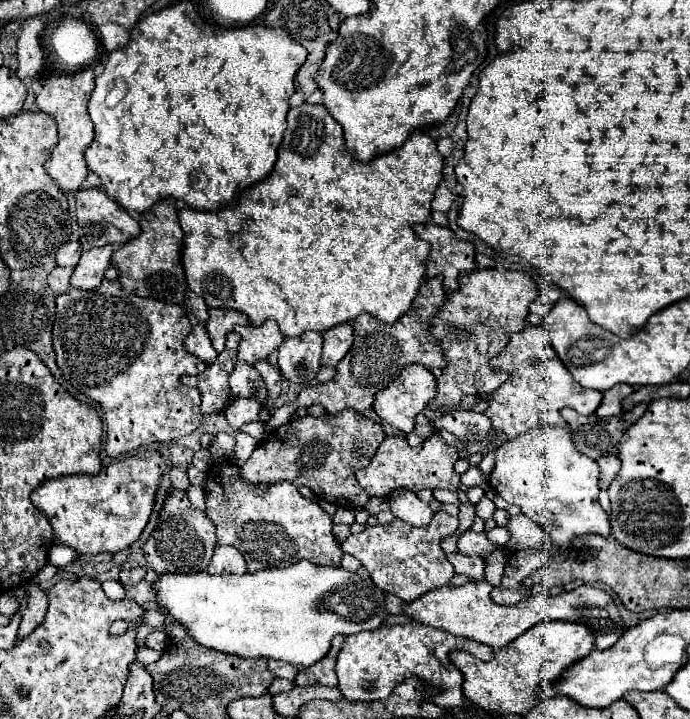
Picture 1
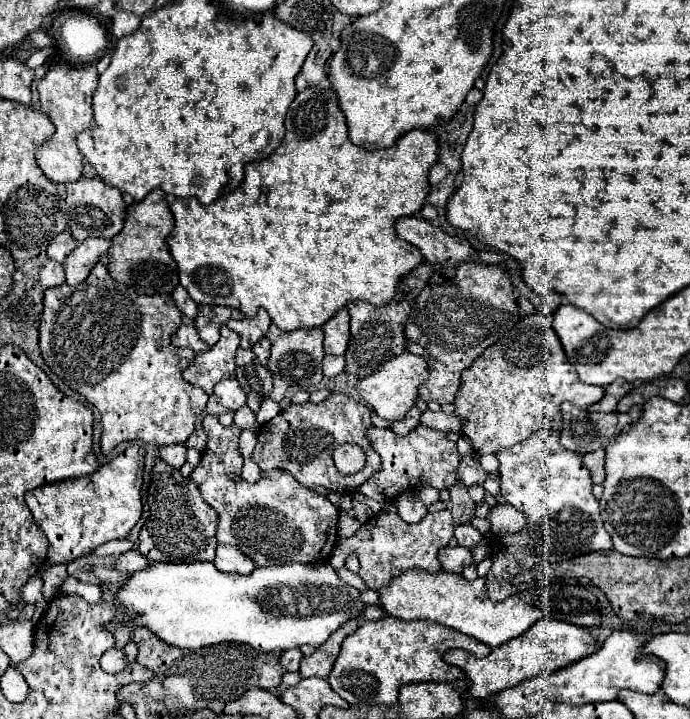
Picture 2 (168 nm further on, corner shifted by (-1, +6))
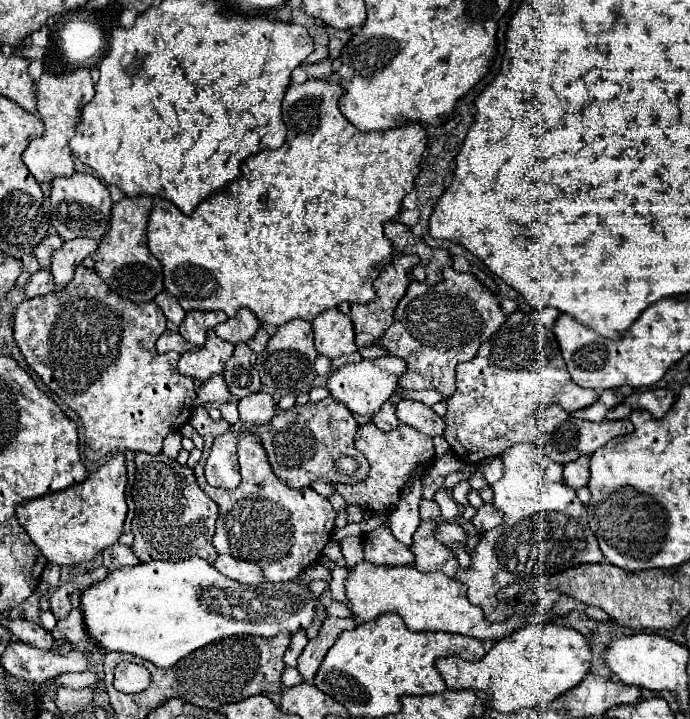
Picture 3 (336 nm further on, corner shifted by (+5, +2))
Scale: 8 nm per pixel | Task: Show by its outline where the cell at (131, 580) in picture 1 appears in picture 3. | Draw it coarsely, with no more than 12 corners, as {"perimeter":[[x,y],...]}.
{"perimeter":[[120,543],[104,549],[108,573],[140,563],[130,547]]}

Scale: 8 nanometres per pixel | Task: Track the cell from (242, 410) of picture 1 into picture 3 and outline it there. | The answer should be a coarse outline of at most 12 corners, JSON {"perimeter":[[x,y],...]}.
{"perimeter":[[224,377],[200,385],[196,405],[224,405],[230,401]]}

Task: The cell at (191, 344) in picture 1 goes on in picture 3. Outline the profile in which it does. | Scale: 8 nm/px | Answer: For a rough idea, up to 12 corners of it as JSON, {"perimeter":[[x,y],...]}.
{"perimeter":[[166,331],[158,341],[160,353],[196,351],[178,331]]}

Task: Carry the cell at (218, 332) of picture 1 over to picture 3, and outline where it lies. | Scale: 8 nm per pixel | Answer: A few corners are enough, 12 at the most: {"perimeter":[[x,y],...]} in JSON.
{"perimeter":[[188,311],[180,325],[186,341],[202,347],[206,331],[228,317],[222,311]]}

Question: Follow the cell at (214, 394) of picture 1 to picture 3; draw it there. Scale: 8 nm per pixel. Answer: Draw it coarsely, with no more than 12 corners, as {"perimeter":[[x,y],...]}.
{"perimeter":[[208,331],[202,349],[184,353],[178,371],[200,383],[224,373],[234,345]]}

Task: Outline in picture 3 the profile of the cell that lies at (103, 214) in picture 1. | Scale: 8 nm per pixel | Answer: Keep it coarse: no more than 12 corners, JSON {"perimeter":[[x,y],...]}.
{"perimeter":[[92,175],[52,181],[50,219],[62,241],[100,241],[110,191]]}

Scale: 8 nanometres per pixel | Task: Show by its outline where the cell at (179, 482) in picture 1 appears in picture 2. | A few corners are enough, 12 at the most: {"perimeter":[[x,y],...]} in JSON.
{"perimeter":[[166,445],[158,453],[174,469],[186,463],[186,445]]}

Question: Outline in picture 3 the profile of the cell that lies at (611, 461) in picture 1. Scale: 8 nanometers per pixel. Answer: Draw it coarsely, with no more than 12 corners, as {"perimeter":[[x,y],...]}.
{"perimeter":[[590,457],[564,465],[564,483],[582,487],[590,481]]}

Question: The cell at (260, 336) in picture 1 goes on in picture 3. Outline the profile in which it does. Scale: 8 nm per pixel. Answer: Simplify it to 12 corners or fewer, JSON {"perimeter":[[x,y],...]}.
{"perimeter":[[250,309],[216,325],[218,337],[238,345],[252,339],[260,321]]}

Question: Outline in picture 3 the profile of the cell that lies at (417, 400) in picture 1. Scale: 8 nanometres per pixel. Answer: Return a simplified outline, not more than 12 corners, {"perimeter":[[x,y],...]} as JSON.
{"perimeter":[[400,357],[336,369],[328,391],[352,413],[372,417],[396,391]]}

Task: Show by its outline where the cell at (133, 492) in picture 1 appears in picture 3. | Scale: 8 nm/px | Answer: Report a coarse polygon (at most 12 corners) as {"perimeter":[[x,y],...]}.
{"perimeter":[[112,455],[82,483],[16,507],[56,565],[114,545],[126,463]]}

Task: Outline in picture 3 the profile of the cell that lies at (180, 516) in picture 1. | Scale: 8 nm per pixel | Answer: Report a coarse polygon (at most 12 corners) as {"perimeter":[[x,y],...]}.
{"perimeter":[[136,453],[132,551],[214,565],[218,505],[194,471]]}

